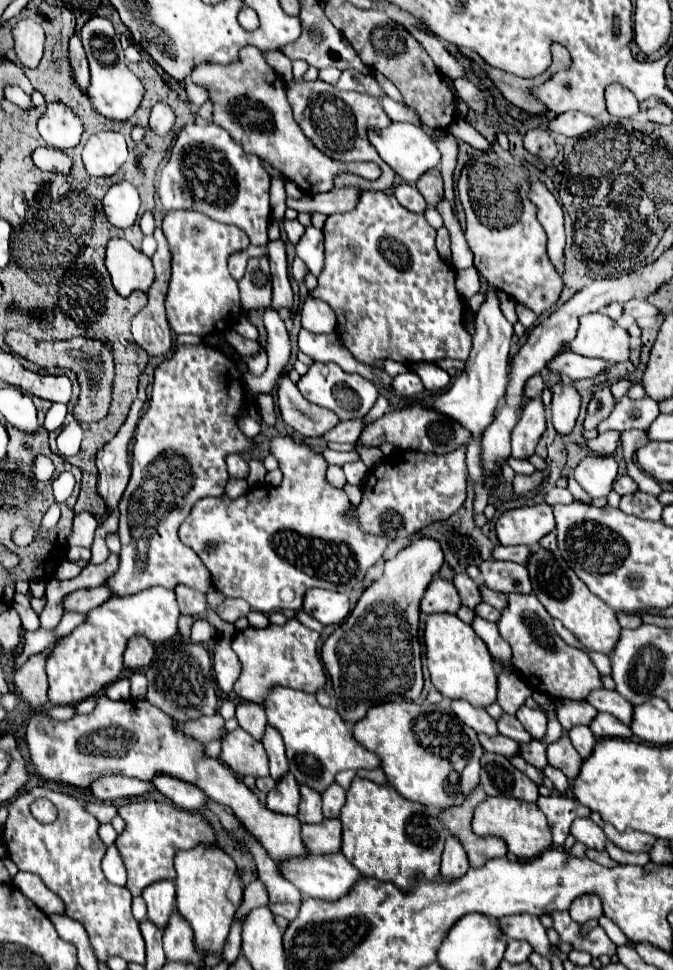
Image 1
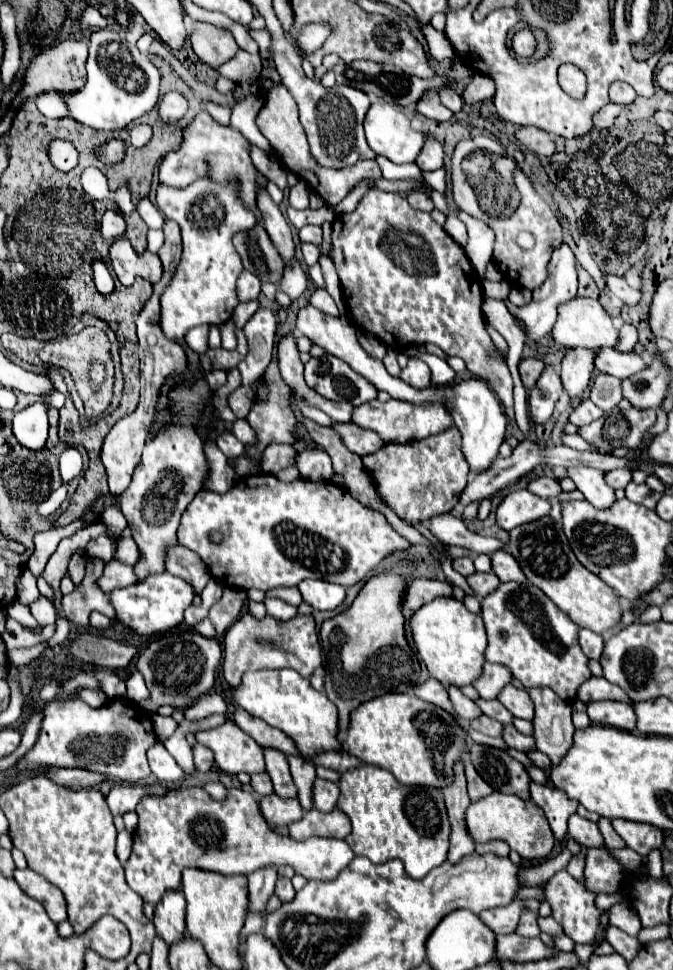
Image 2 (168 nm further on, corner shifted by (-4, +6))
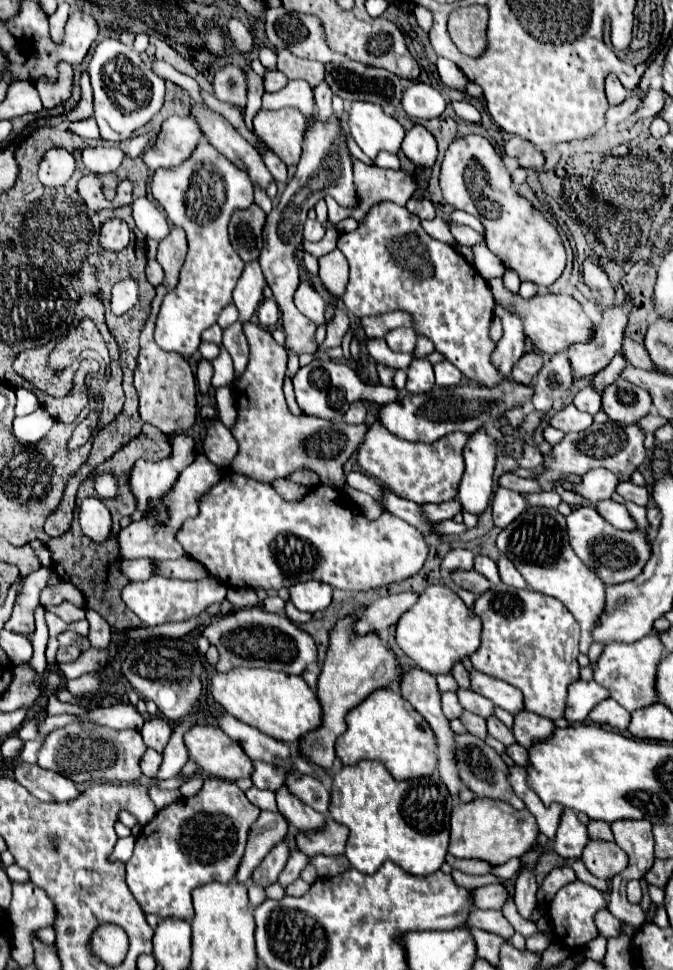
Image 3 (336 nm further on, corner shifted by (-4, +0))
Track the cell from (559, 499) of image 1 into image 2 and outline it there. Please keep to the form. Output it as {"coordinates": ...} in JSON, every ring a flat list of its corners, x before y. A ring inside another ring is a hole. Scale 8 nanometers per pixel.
{"coordinates":[[542,476,542,478,534,478,528,486,530,492,538,494,540,498,546,498,546,500,554,500,556,496,562,494,562,488,560,488,560,482,556,478,548,478,548,476]]}

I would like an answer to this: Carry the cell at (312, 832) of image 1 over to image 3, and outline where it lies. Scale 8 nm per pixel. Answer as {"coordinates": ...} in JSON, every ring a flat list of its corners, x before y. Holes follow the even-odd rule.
{"coordinates":[[328,818,328,828,324,832,300,832,300,836,296,836,296,844,302,852,308,852,310,856,318,854,336,856,344,854,346,838,348,838,348,828]]}

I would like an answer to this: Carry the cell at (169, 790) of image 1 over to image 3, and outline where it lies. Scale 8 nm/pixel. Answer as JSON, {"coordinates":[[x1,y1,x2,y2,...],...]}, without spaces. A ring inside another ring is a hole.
{"coordinates":[[148,748,148,750,146,750,146,754,144,754,144,756,142,756,142,760,140,760,142,774,144,774,146,778,154,778,154,776,156,776,156,772,158,772,158,768,160,768,160,764,162,764,162,756,160,756,156,750]]}

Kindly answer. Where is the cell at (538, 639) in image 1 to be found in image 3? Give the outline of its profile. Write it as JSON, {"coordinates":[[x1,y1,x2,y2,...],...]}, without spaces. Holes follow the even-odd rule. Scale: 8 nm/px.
{"coordinates":[[496,584,496,586,492,586,488,592,484,592,484,594,480,594,480,596,476,598,474,608,472,608,472,610,474,610,474,612,480,616,480,620,482,620,482,636,480,636,480,640,482,640,482,642,480,642,480,648,478,648,478,650,470,656,472,666,474,666,476,670,484,672,484,674,496,676,496,678,500,678,500,680,504,680,504,682,508,682,508,684,516,686,516,688,522,692,522,696,524,696,524,708,526,708,528,712,534,712,534,714,544,716,544,718,550,718,550,720,562,718,562,716,564,716,564,700,566,700,566,690,568,690,568,684,572,684,572,682,580,680,580,674,578,674,580,666,578,666,578,662,576,662,576,658,578,658,580,626,576,624,574,616,568,612,568,608,564,608,564,604,562,604,562,602,558,602,556,598,552,598,552,596,546,596,546,594,540,594,540,592,534,592,534,590,518,590,518,588,512,588,512,586,506,586,506,584]]}

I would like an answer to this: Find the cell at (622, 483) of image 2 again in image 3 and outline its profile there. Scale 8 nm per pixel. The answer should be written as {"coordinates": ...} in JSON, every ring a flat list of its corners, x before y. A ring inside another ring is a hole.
{"coordinates":[[596,468,580,476,578,484,572,484,572,482,560,482,560,484,570,492,580,494,586,504,596,504,614,494,618,478,612,476,612,472,608,472,606,468]]}

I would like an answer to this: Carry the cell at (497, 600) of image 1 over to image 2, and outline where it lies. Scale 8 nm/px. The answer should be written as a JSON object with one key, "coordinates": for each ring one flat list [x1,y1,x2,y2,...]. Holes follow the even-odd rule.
{"coordinates":[[474,572,468,578,468,584,472,586,472,590,476,592,478,598,484,598,484,596,492,594,500,586,500,580,496,578,494,572]]}

